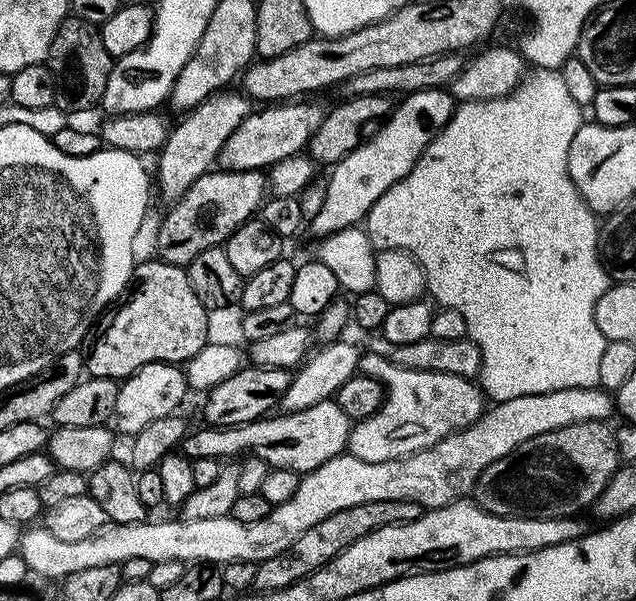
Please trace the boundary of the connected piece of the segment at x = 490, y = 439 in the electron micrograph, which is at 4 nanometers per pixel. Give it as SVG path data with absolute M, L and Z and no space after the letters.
M561 388L517 396L513 400L494 403L473 424L407 458L366 462L346 452L338 454L333 460L321 464L321 468L302 475L292 499L285 500L285 504L280 506L272 506L269 516L254 524L241 524L230 516L213 520L180 517L179 522L148 520L137 524L108 521L97 528L93 536L85 536L85 540L61 540L46 528L27 528L22 531L17 553L23 557L32 575L40 574L43 578L56 580L68 578L73 572L85 572L85 568L114 566L130 559L188 564L249 560L258 564L269 560L269 556L285 552L293 540L309 532L313 524L321 524L325 516L341 512L341 508L353 508L353 504L401 500L416 502L429 510L439 510L442 506L466 499L474 491L481 472L485 472L489 464L501 460L501 456L509 456L509 452L525 444L525 440L533 440L533 436L578 422L607 422L610 414L615 413L614 397L602 388Z

